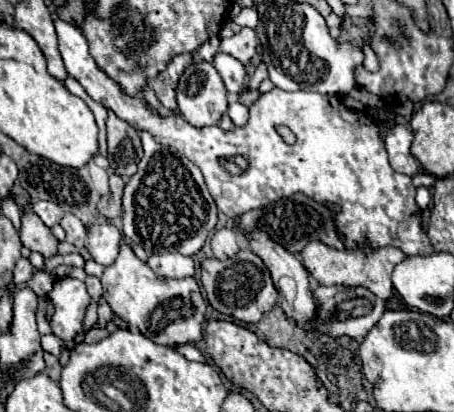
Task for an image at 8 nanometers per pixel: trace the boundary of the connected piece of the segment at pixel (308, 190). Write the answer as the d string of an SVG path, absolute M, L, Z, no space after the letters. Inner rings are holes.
M55 20L55 30L67 74L77 78L95 102L111 108L121 120L149 132L159 144L175 148L199 166L219 212L225 216L237 218L243 212L303 192L317 202L341 204L335 224L345 238L347 250L395 246L403 250L405 256L427 256L433 252L421 224L421 208L415 202L411 177L391 168L385 142L373 120L353 128L356 115L350 115L353 111L341 102L339 96L273 88L249 106L251 116L245 126L235 126L231 132L223 132L219 126L197 128L179 114L161 116L145 100L129 96L97 66L89 54L85 36L77 26ZM279 124L287 126L297 136L295 144L285 144L281 140L275 130Z

